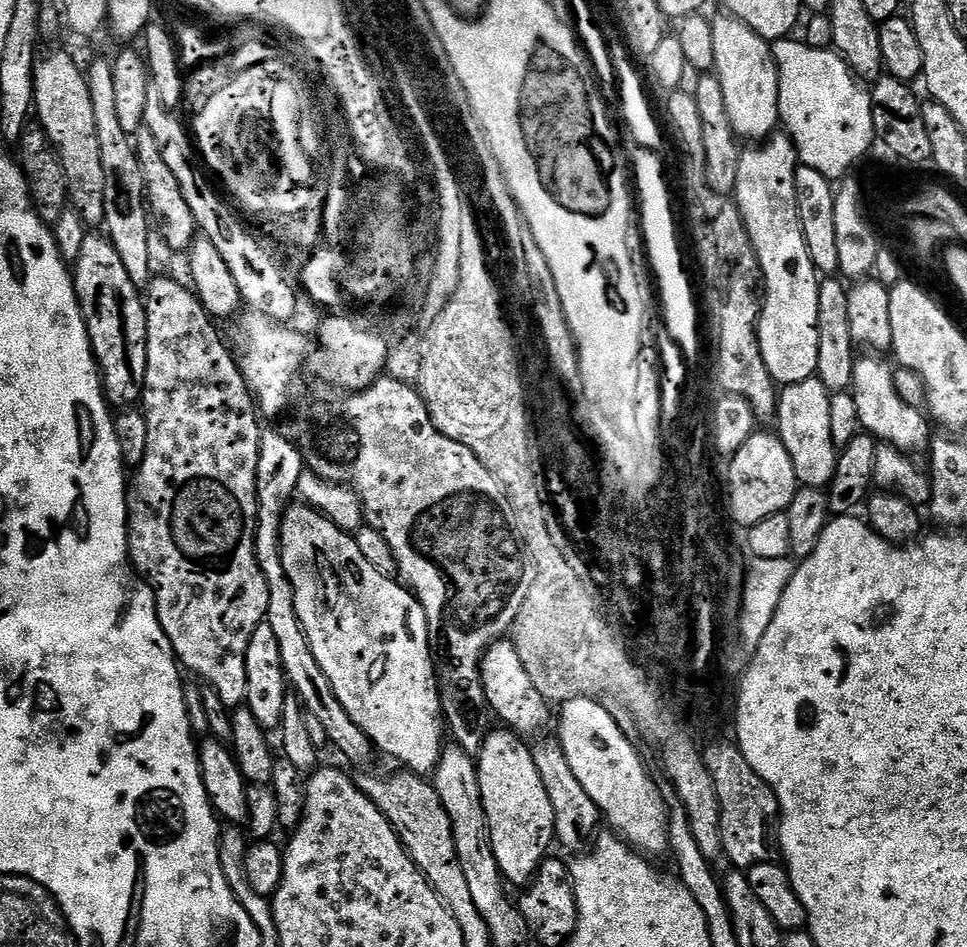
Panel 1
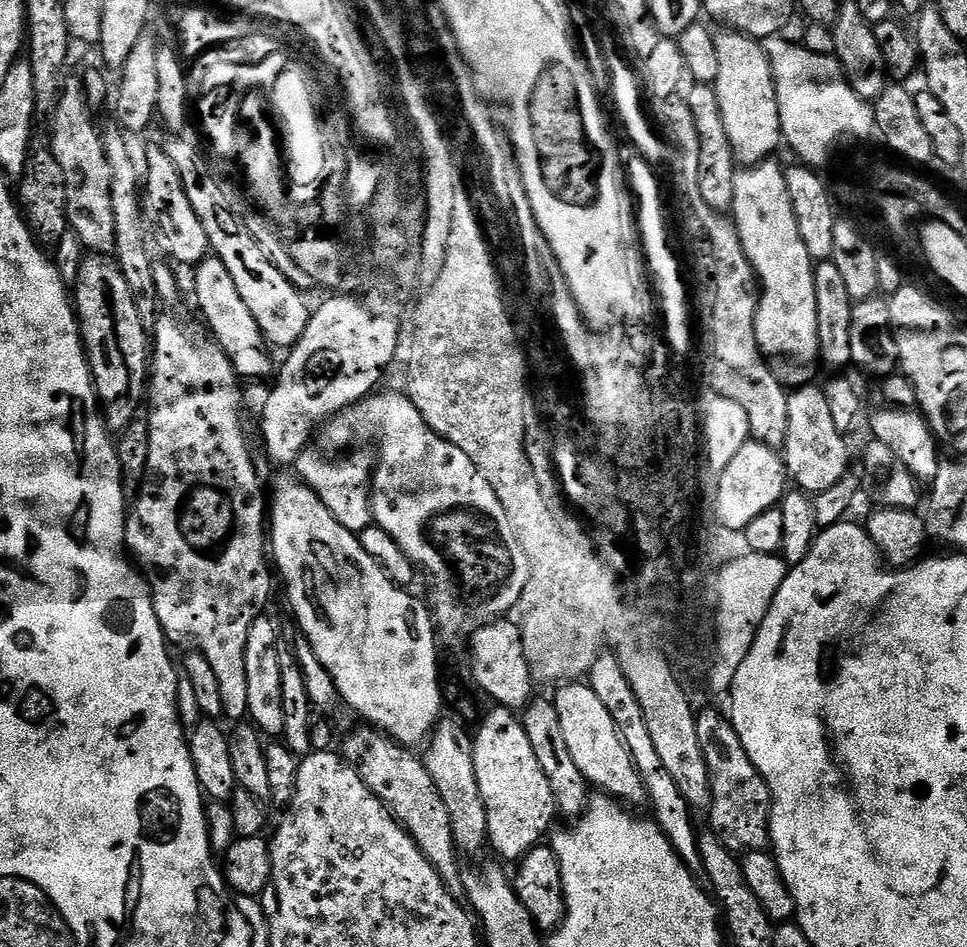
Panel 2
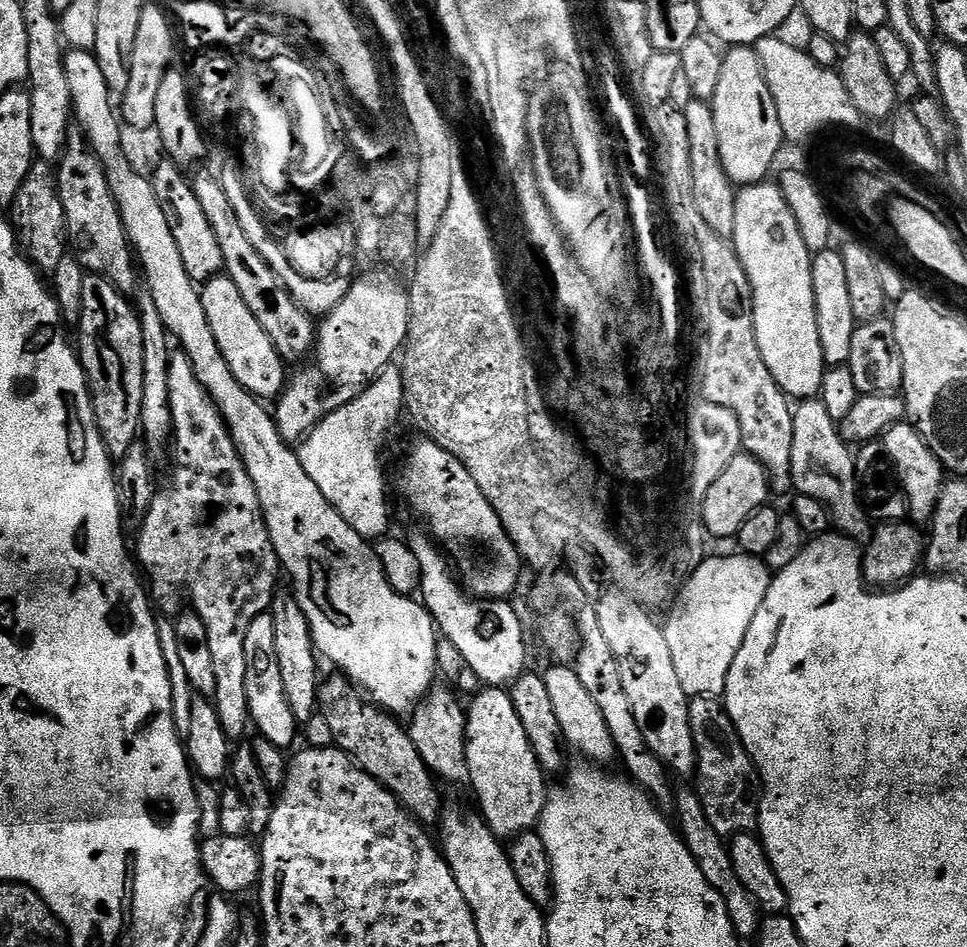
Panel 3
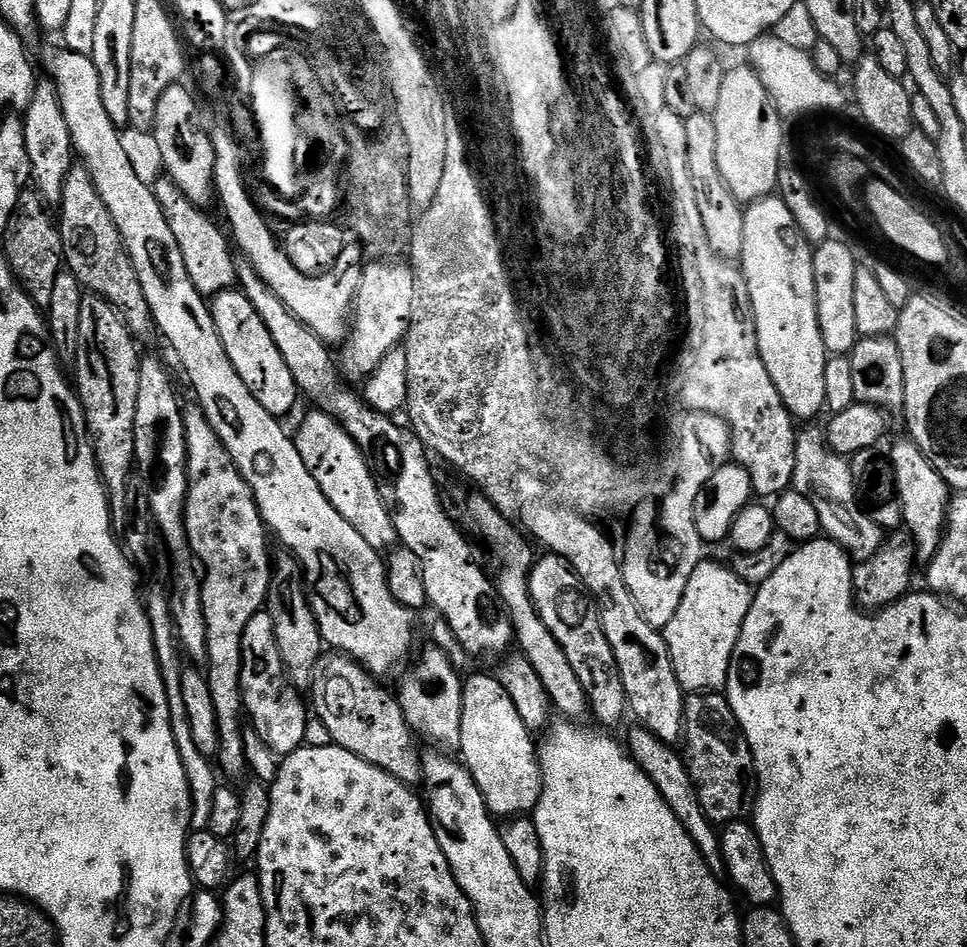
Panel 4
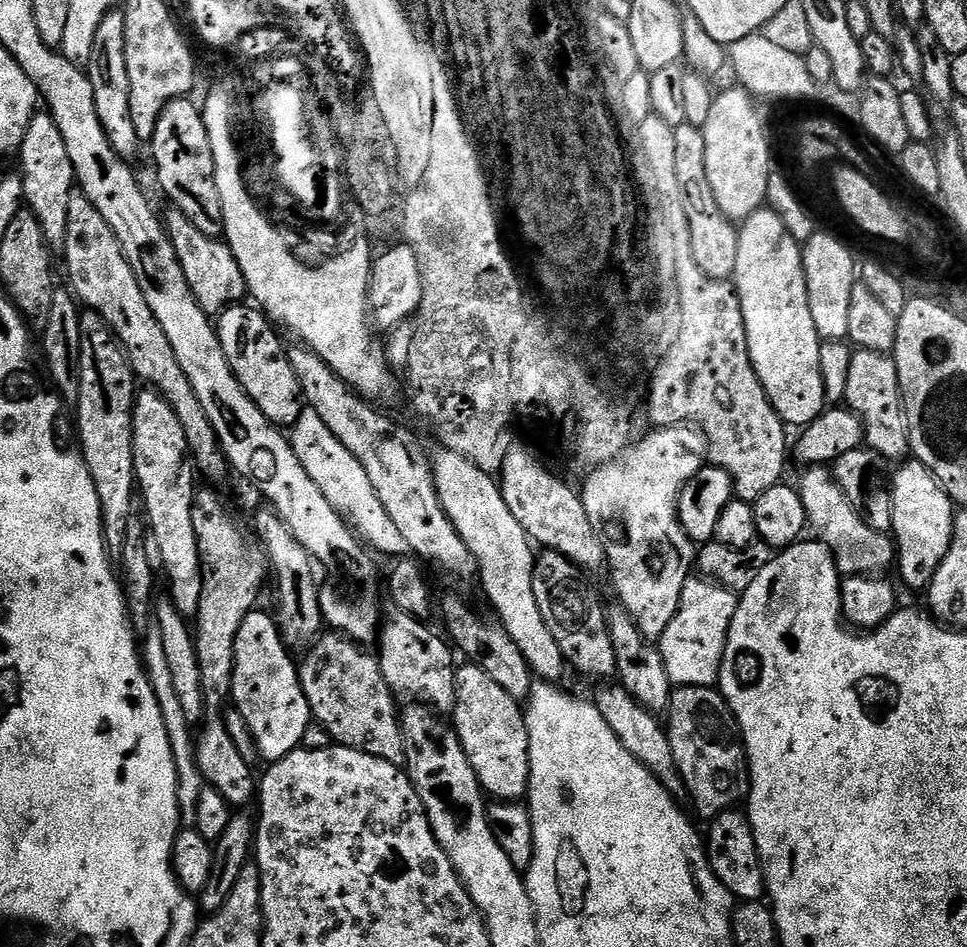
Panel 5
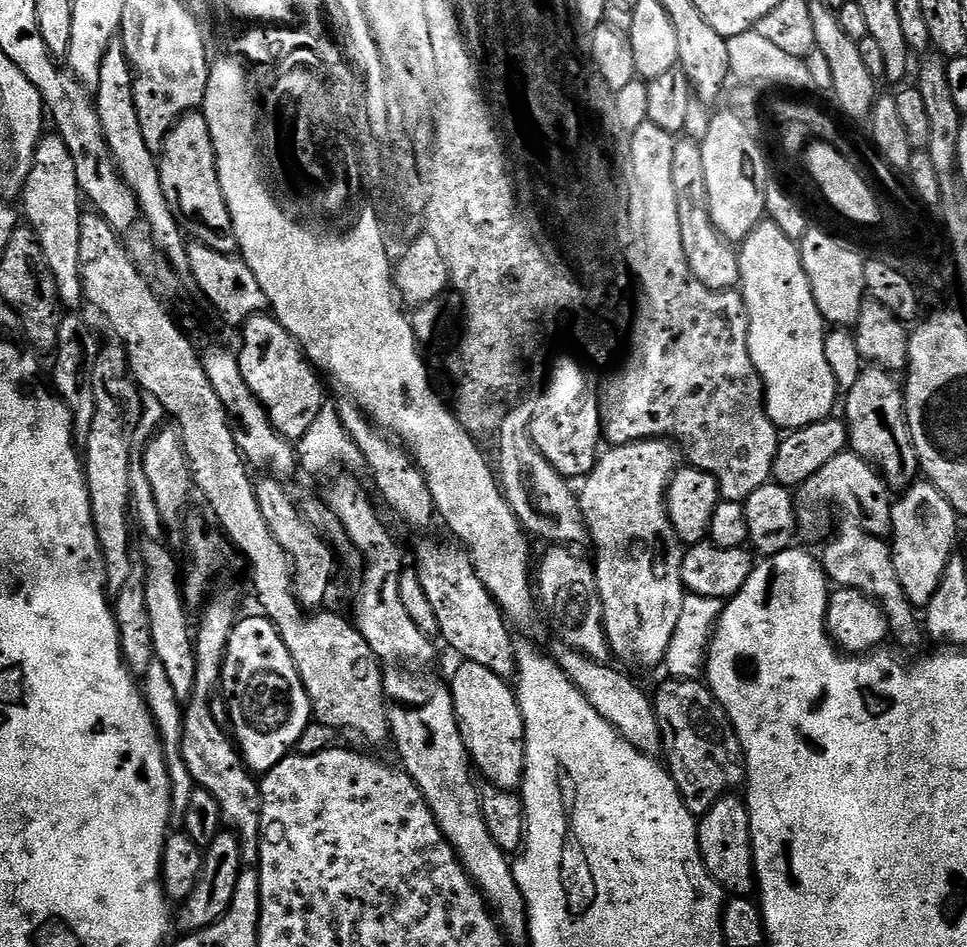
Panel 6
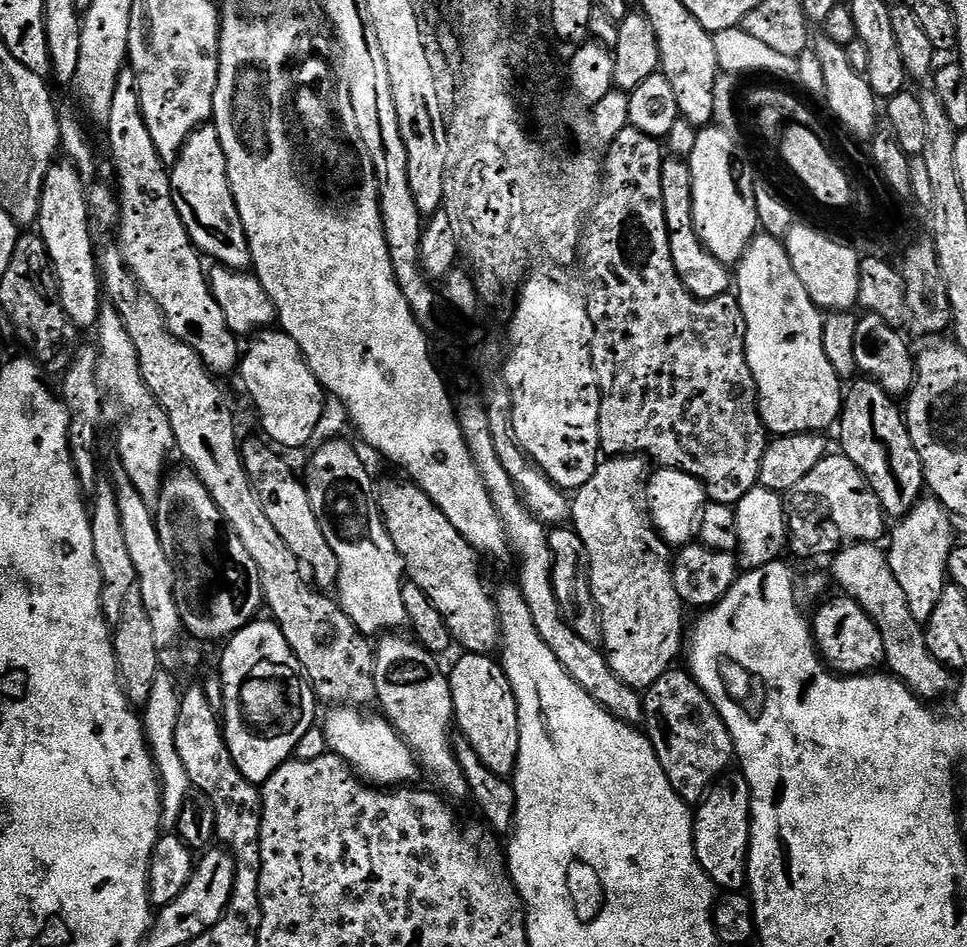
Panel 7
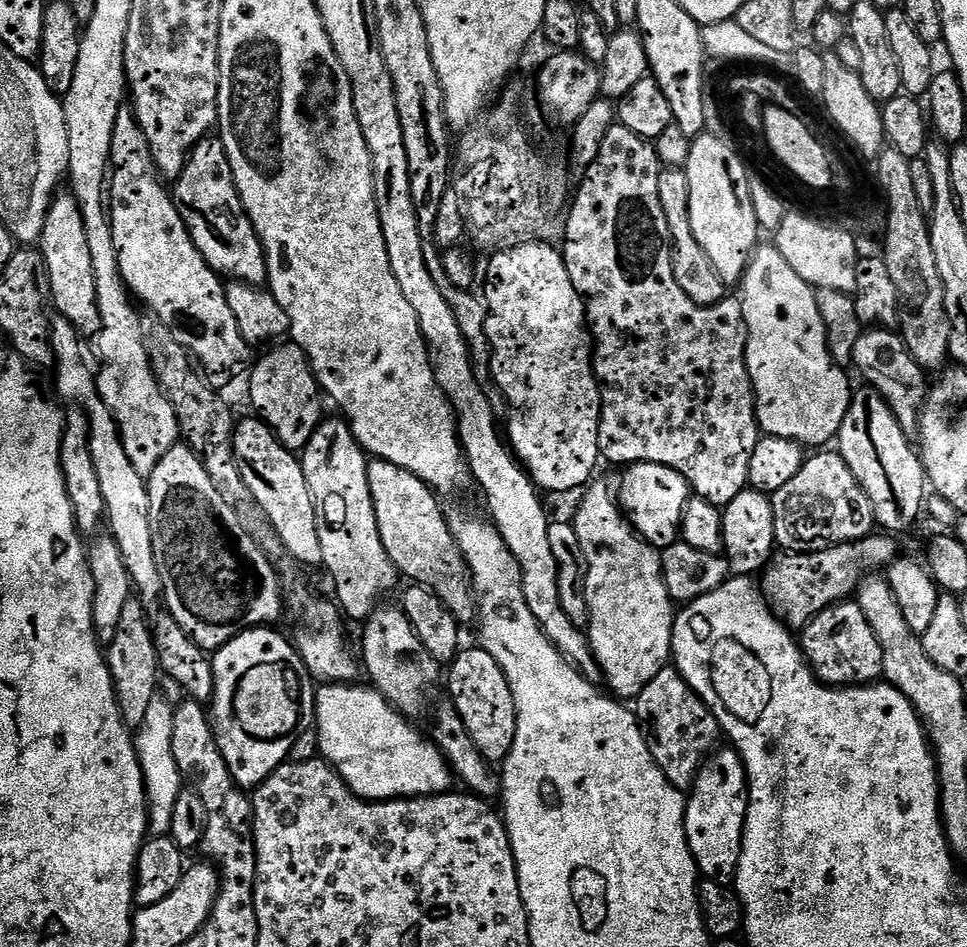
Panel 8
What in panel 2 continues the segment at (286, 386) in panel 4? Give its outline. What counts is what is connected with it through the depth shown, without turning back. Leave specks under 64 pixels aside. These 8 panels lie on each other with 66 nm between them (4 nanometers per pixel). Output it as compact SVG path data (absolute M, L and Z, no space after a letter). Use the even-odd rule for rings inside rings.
M215 258L203 261L194 272L196 275L196 304L204 315L207 331L211 333L220 348L227 352L233 362L239 361L239 356L248 359L248 376L252 380L260 380L263 376L273 375L272 360L268 357L269 349L258 322L246 310L246 302L242 302L242 294L238 294L238 286L234 286L234 278L230 278L230 270L222 266Z

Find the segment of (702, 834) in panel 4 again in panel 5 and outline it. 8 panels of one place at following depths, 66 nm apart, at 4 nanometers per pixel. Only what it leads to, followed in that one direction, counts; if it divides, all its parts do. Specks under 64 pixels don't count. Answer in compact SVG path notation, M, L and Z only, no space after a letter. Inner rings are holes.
M623 686L604 688L594 697L596 708L606 718L606 726L614 730L618 742L626 746L632 757L642 764L658 780L668 792L680 794L684 792L684 783L678 774L678 766L674 762L674 750L670 750L668 733L665 725L660 724L655 715L643 708L640 703Z

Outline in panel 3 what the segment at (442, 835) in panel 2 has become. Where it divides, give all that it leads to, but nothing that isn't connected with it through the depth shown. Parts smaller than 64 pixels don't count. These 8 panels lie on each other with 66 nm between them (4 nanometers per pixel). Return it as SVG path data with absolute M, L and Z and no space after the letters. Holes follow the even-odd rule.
M335 675L320 684L318 705L326 722L330 722L335 747L352 757L364 772L374 777L380 785L390 789L421 824L435 825L442 816L440 792L436 789L437 781L432 771L428 769L426 762L422 762L422 754L418 754L414 746L411 731L405 725L403 728L400 725L403 723L392 713L385 712L361 695L347 676Z

